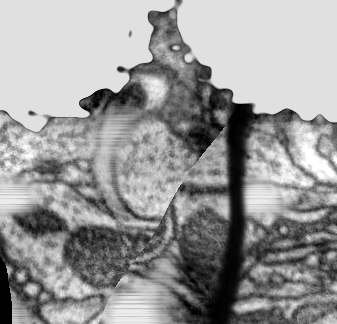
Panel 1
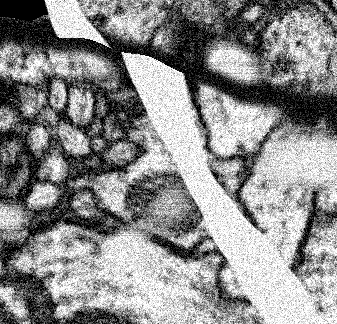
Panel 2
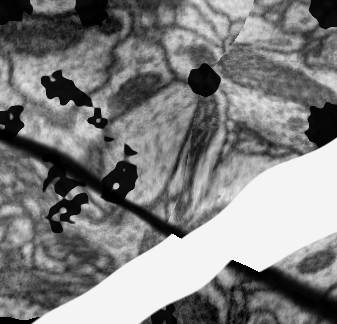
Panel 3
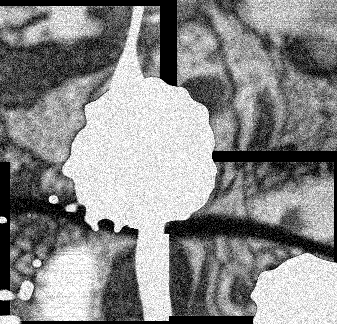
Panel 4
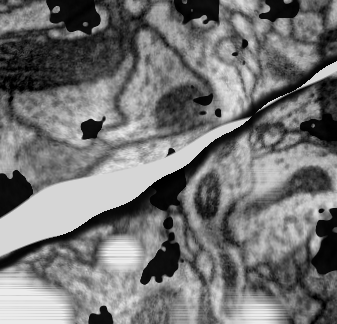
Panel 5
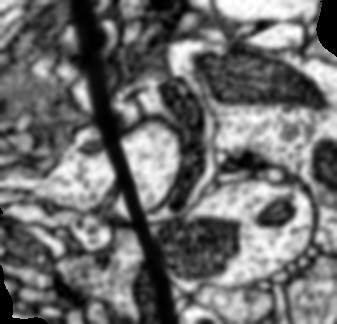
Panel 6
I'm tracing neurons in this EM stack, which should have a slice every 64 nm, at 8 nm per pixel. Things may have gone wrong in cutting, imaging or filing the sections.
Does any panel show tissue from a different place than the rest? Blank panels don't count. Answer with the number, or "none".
2

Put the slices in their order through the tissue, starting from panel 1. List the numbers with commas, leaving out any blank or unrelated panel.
1, 6, 3, 4, 5

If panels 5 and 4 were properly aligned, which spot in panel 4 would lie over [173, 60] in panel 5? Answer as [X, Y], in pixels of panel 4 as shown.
[216, 49]

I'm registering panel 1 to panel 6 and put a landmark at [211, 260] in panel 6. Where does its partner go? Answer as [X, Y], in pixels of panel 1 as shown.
[95, 266]

